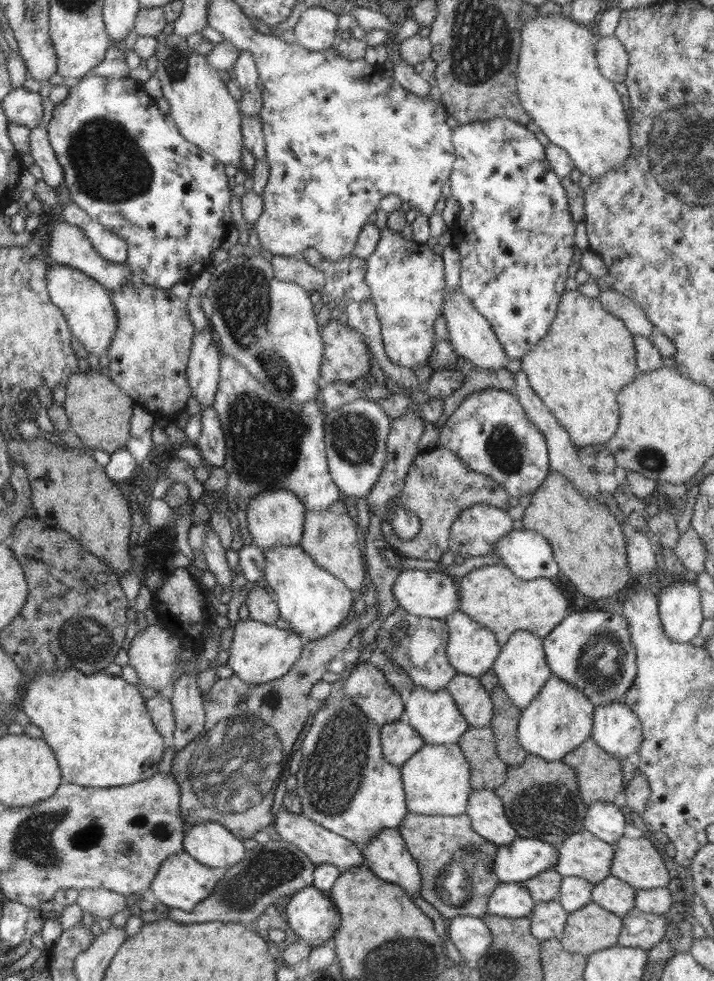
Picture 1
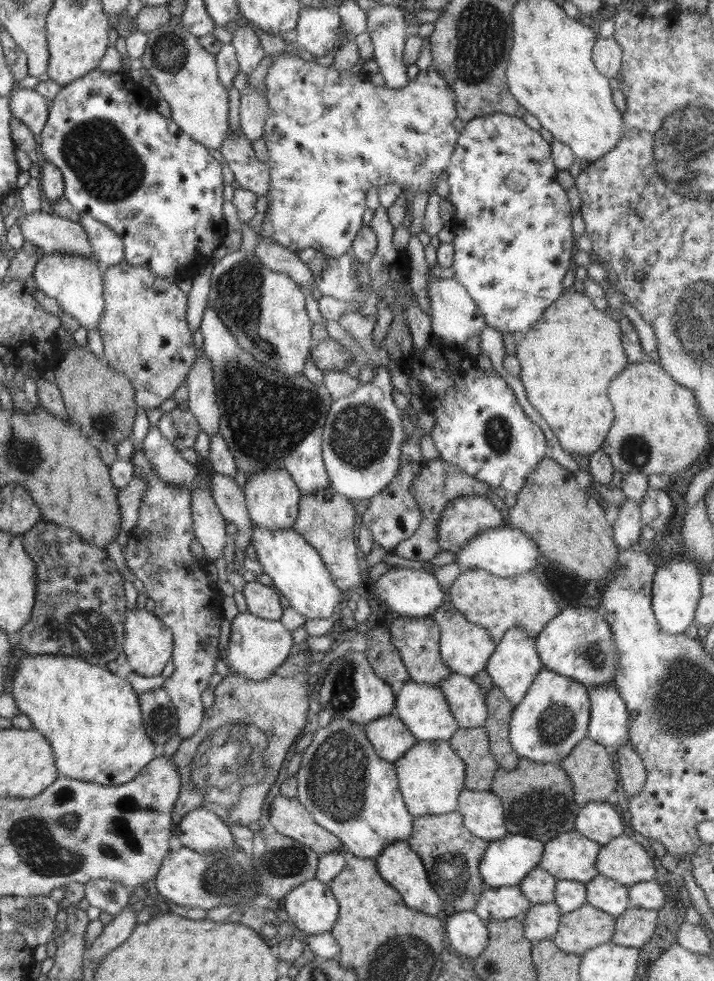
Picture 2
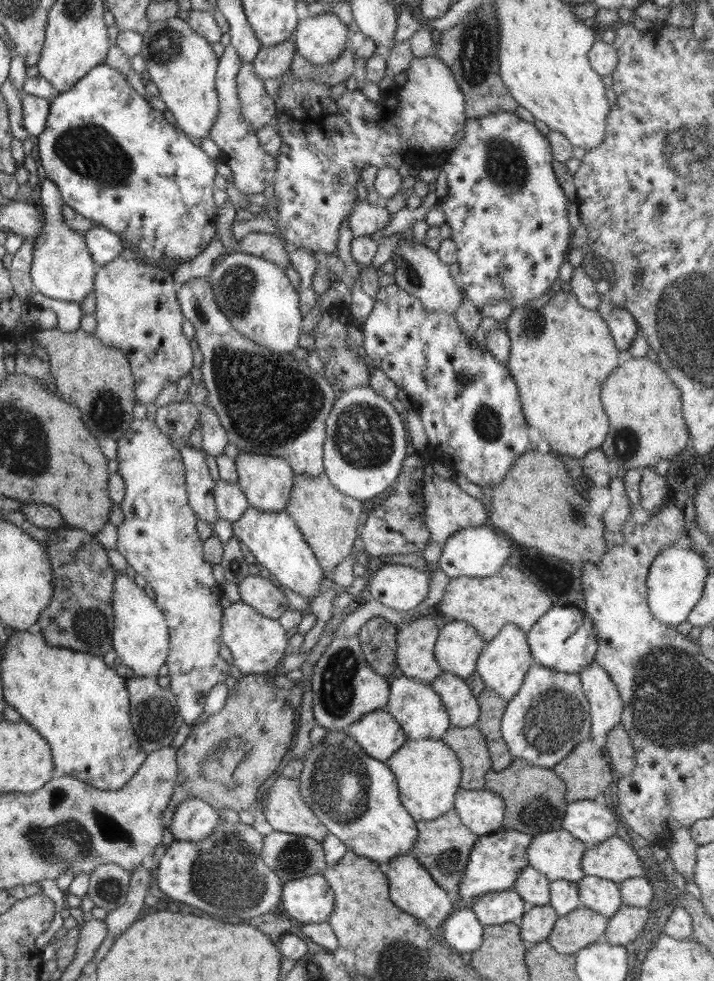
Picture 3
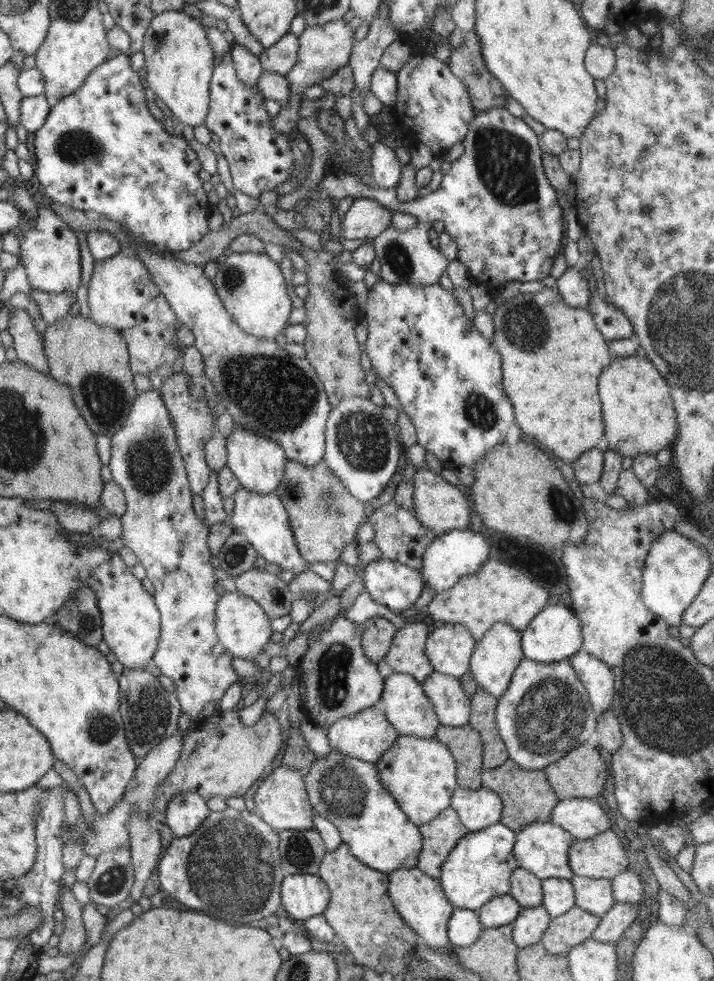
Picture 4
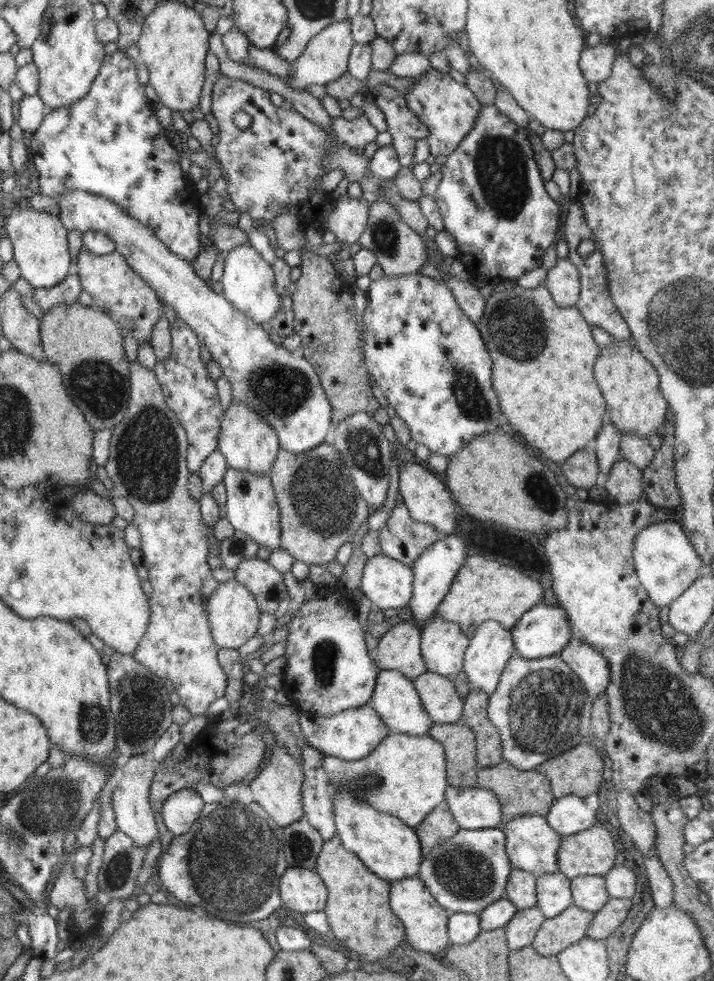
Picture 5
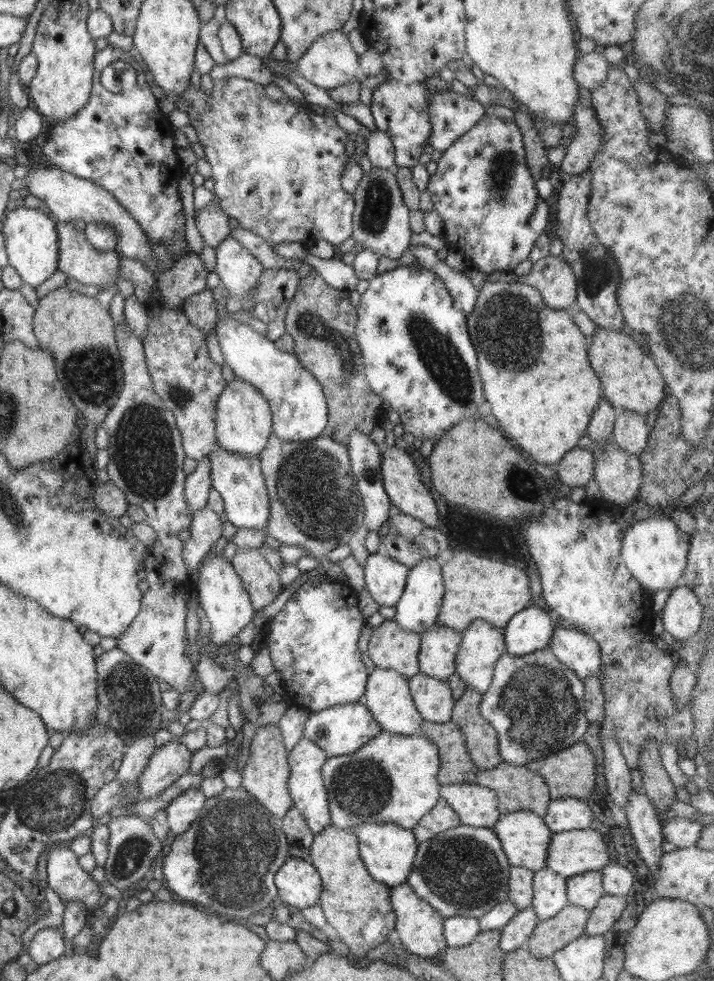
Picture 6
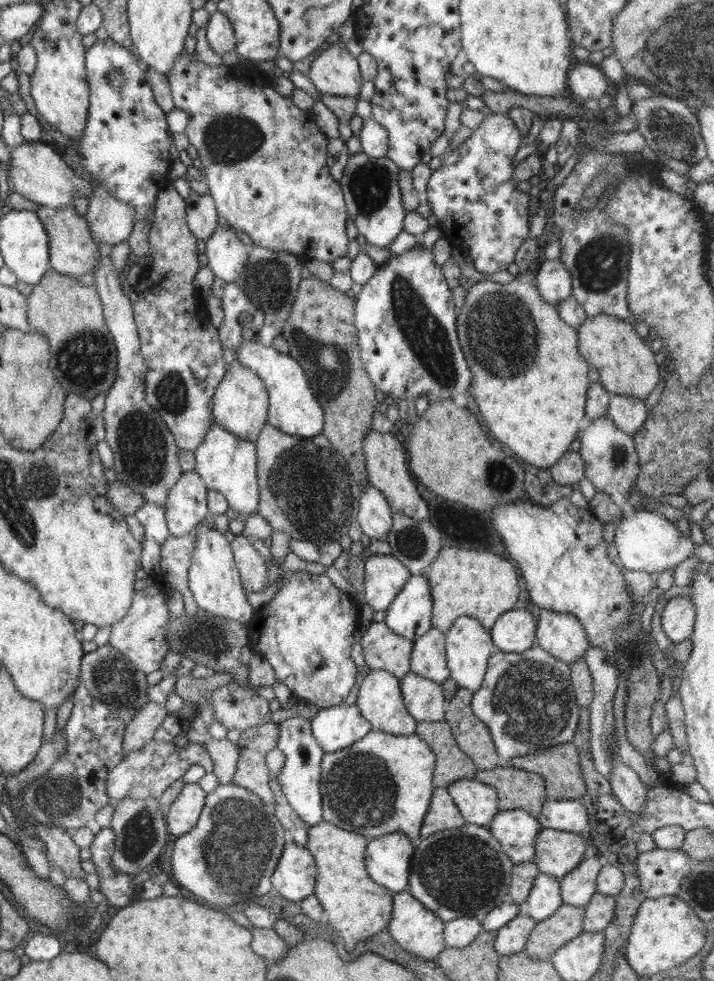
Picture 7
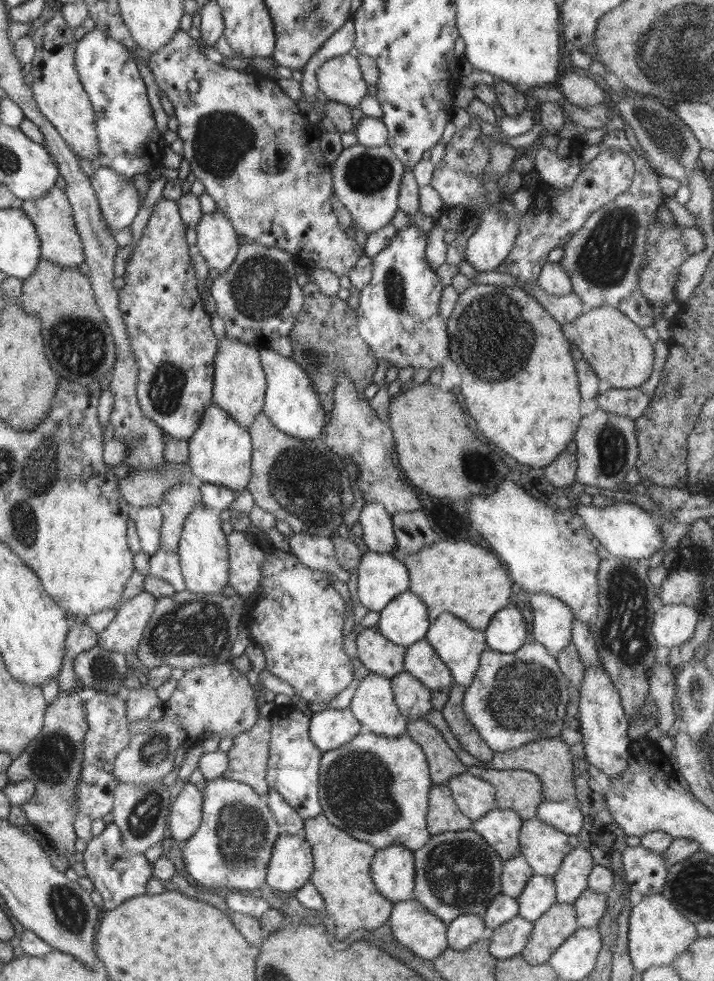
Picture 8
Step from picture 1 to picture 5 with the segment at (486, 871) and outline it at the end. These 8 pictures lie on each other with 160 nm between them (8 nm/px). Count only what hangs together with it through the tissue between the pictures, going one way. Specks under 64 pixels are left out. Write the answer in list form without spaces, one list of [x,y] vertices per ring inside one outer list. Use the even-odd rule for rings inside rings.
[[[442,802],[414,829],[420,839],[422,852],[427,855],[438,843],[452,838],[459,827],[447,803]]]

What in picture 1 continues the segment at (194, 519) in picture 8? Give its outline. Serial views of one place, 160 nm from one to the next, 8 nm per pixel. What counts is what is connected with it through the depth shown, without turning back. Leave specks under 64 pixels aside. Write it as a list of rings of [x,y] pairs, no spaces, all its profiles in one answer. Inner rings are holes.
[[[251,619],[236,622],[233,631],[234,636],[232,644],[230,644],[230,649],[228,650],[230,658],[226,665],[232,669],[234,675],[240,677],[245,683],[252,683],[253,685],[261,685],[263,682],[276,681],[284,676],[290,669],[293,669],[306,643],[292,631],[280,630],[276,625],[268,625]]]

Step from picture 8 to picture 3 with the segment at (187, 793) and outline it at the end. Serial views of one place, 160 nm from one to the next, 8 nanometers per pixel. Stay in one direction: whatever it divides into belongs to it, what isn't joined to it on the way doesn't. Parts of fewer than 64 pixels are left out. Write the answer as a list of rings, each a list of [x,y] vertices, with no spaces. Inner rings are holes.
[[[188,797],[175,808],[170,828],[176,840],[198,842],[214,832],[219,820],[218,810],[204,799]]]

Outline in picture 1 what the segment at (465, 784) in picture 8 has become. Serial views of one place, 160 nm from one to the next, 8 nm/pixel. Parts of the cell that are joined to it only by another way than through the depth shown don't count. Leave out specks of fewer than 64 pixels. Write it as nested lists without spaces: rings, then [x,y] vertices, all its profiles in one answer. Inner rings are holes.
[[[494,789],[473,790],[465,813],[470,817],[474,832],[488,842],[507,845],[518,837],[506,818],[502,799]]]

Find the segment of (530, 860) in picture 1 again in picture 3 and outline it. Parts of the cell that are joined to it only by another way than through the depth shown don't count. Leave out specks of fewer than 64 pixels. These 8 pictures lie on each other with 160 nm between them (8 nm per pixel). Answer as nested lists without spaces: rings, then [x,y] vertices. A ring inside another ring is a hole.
[[[504,826],[493,833],[479,836],[470,851],[468,866],[459,882],[459,898],[471,906],[478,895],[512,889],[520,871],[529,866],[527,848],[532,837],[531,834]]]

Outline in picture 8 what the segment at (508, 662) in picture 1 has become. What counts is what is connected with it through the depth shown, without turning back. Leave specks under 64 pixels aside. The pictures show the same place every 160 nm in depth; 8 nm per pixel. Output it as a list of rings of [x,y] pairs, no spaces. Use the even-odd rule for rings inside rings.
[[[444,613],[430,624],[425,639],[432,645],[432,649],[442,659],[444,665],[450,669],[454,683],[468,688],[474,680],[476,671],[480,668],[480,658],[484,650],[489,649],[484,632],[468,626],[468,623],[455,615]]]

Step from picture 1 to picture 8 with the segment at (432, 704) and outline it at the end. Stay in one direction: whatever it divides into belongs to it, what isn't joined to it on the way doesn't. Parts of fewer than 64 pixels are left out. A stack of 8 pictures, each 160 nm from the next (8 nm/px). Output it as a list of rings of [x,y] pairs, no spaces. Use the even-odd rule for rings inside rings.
[[[369,673],[358,685],[349,705],[364,731],[380,736],[399,737],[408,723],[394,700],[391,679]]]

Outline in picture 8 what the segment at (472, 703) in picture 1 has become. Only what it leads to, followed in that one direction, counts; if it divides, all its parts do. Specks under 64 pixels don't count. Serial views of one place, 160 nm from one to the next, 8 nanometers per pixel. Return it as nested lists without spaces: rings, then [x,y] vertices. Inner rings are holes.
[[[406,671],[391,678],[394,700],[404,717],[422,719],[433,710],[431,689]]]

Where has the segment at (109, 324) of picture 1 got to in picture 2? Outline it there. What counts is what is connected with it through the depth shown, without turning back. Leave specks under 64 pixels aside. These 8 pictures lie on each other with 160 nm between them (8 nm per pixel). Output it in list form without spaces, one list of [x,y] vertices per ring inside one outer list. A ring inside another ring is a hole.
[[[43,254],[33,272],[35,288],[54,298],[66,316],[76,318],[89,331],[98,328],[104,312],[103,275],[96,261],[80,258],[74,254]]]

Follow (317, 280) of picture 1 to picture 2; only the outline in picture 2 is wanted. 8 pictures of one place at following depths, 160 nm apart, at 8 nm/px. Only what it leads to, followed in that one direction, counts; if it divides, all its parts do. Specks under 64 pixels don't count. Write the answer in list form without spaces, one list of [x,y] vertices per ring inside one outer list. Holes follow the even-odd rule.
[[[259,237],[253,254],[264,266],[274,272],[287,274],[300,286],[308,286],[313,282],[311,268],[302,262],[296,253],[283,248],[278,242],[274,242],[270,238]]]

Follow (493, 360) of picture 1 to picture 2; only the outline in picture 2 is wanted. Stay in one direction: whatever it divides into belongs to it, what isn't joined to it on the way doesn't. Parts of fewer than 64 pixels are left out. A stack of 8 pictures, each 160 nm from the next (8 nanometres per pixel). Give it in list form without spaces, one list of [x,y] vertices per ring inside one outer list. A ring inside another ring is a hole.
[[[454,278],[428,281],[427,293],[432,311],[432,334],[444,345],[454,345],[457,348],[464,348],[467,346],[470,337],[478,337],[483,331],[484,325],[487,324],[484,313],[479,311],[468,291],[459,282],[456,282]]]

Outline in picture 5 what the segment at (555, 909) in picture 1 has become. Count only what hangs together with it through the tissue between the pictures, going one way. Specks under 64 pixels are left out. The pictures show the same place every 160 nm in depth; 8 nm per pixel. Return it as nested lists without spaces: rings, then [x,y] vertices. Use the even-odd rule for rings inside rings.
[[[536,906],[517,909],[511,921],[505,926],[505,939],[511,951],[531,945],[536,931],[547,918]]]

